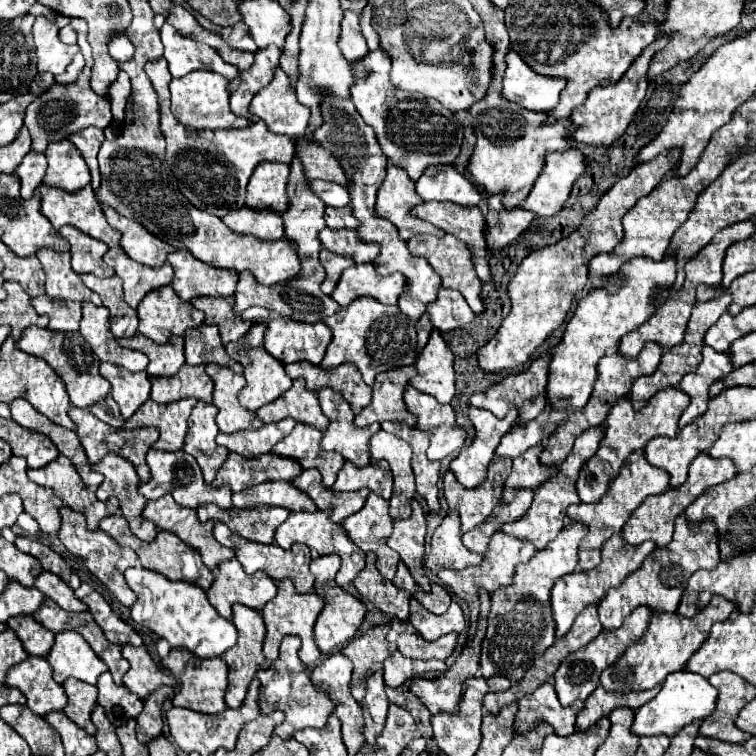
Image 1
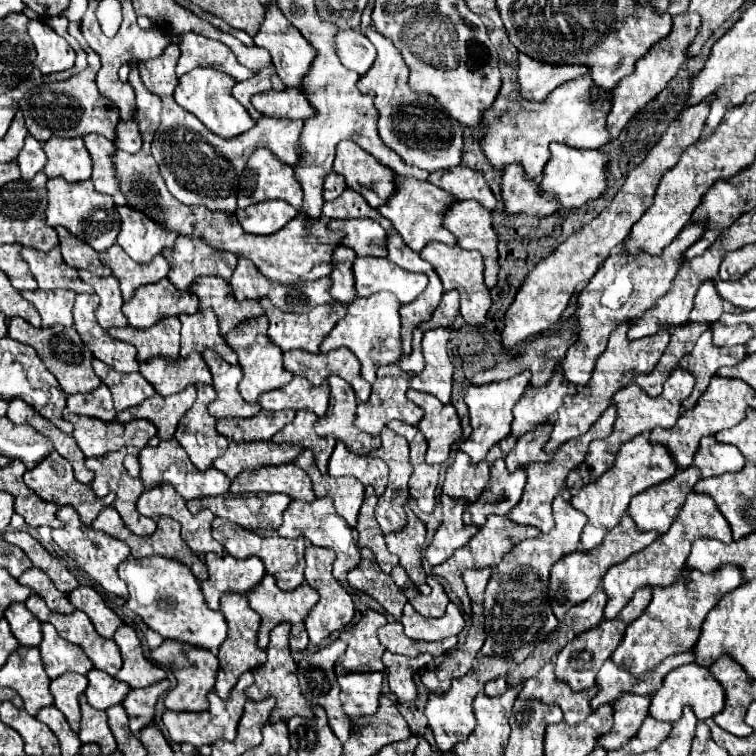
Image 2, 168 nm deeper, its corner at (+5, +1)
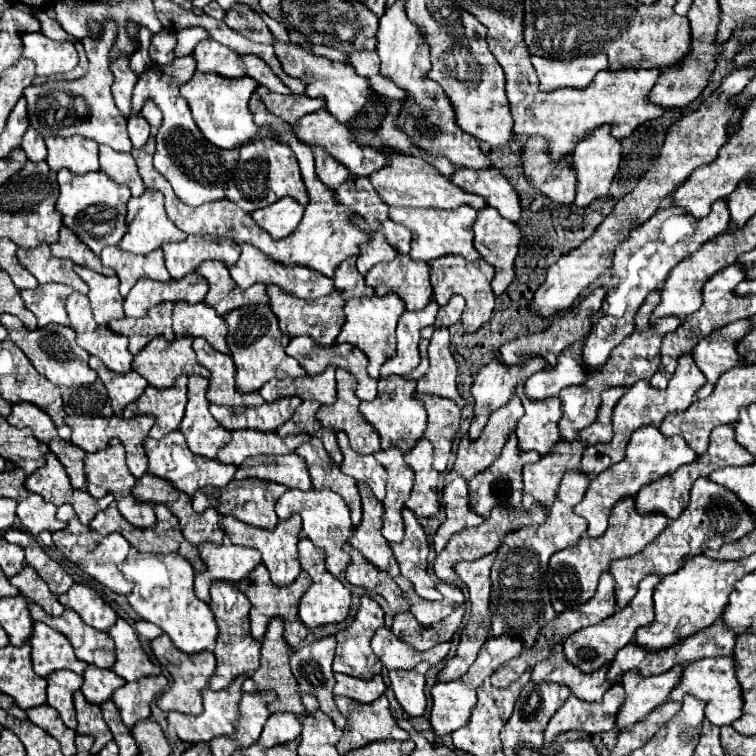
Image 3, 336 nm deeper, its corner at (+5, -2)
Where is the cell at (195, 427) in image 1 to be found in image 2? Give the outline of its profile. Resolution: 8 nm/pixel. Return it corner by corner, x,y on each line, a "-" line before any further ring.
197,384
197,400
179,420
175,432
177,442
199,470
211,468
213,460
219,458
229,446
229,440
215,430
215,418
207,410
207,404
213,398
215,390
211,384

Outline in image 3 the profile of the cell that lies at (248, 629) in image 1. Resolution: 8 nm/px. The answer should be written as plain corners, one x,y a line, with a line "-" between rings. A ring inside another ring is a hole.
217,581
211,587
211,603
209,603
215,621
219,625
219,637
217,637
217,647
215,647
215,657
217,657
217,669
209,681
209,687
213,691
225,689
237,675
251,675
253,671
259,669
261,663
261,643
255,641
249,633
249,599
239,591
235,583
229,581
-
223,593
235,593
235,599
227,599

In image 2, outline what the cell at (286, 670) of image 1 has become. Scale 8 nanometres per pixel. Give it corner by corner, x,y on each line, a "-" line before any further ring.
281,622
279,626
275,626
271,630
271,642
267,646
267,662
253,670
255,682
245,690
247,698
251,698
251,700
261,700
261,698
267,698
267,696
275,696
277,704
271,710
271,722
287,720
287,718
293,718
293,716
311,716
311,706
303,698
303,694
299,690
297,676
295,676
295,660
293,660
291,650
289,650
289,628
291,628
291,624

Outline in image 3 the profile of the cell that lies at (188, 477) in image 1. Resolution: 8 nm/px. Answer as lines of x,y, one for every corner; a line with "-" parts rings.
173,431
173,433
169,433
169,435
161,437
161,439
151,439
151,437
147,437
145,443
143,443
143,447
145,447
145,453
147,453
147,457
149,457
147,473
157,475
157,477
161,477
161,479
167,479
177,491
183,491
183,493
187,493
187,495
193,495
197,489
207,487
207,485
221,489
221,487
225,487
225,485
233,479
233,475
235,475
235,471
237,471
237,467
233,467
233,465
221,465
221,463
215,461
215,459
203,459
203,457
199,457
199,455
193,455
193,453
187,449
185,437
183,437
179,431

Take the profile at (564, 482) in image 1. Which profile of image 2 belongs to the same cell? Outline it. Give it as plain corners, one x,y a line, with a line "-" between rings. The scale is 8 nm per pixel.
611,404
603,414
601,418
591,426
591,430
579,438
579,440
571,440
563,446
557,448
557,452
553,454
553,458
549,462
535,462
535,464
529,464
527,466
527,484
525,484
525,490
523,490
523,496
519,500
519,504
507,514
509,520
515,520
519,524
533,524
537,526
541,532
549,532
553,528
553,514
551,514
551,502
555,498
555,494
561,490
561,486
565,486
565,478
567,474
579,466
579,462
585,458
587,454
587,446
591,440
597,440
597,438
607,438
611,432
613,432
613,422
615,422
615,406

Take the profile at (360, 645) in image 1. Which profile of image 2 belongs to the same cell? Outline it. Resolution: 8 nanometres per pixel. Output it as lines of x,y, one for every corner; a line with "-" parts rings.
367,610
363,618
349,630
341,632
341,640
347,642
347,652
335,666
337,674
349,672
381,672
381,656
385,648
377,640
377,628
383,626
387,618
375,610

